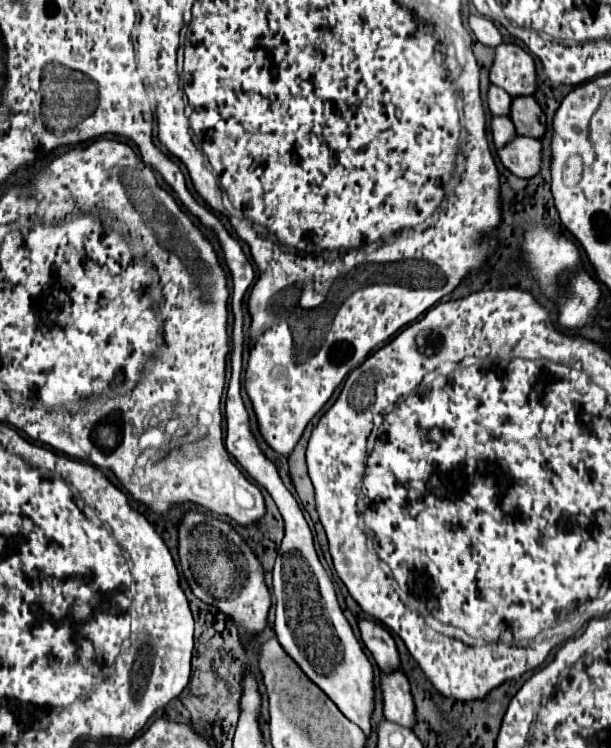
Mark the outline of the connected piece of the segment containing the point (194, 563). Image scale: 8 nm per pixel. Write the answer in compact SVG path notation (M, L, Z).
M187 512L179 524L179 558L193 594L229 614L239 626L241 638L265 628L271 596L263 582L263 568L229 522L203 512Z

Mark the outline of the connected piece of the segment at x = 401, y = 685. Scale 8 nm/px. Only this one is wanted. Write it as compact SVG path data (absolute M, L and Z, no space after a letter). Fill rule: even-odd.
M401 670L381 672L379 688L383 696L383 716L401 726L413 728L415 724L415 706L409 692L409 680Z

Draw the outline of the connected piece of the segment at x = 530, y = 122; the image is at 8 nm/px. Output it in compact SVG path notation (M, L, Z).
M515 96L509 118L521 136L541 138L545 132L545 116L533 96Z

